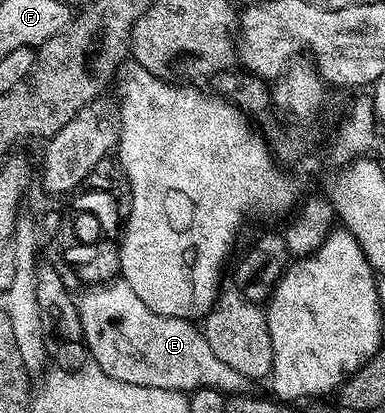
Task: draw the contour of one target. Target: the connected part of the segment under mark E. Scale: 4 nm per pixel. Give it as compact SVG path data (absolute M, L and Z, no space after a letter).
M121 279L87 288L87 293L77 298L79 321L82 324L82 336L85 348L90 351L93 364L104 371L112 379L120 379L120 383L136 383L140 387L160 387L161 389L177 389L193 391L195 389L218 389L227 395L242 395L252 385L251 378L240 375L240 371L232 371L228 363L220 363L216 359L212 347L208 347L208 339L201 328L198 329L193 320L184 317L156 315L136 291Z

